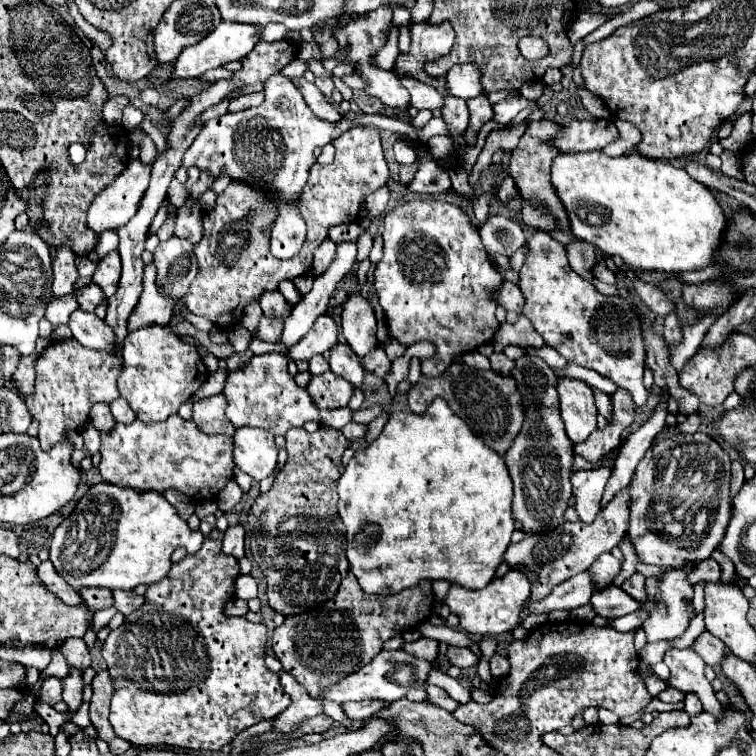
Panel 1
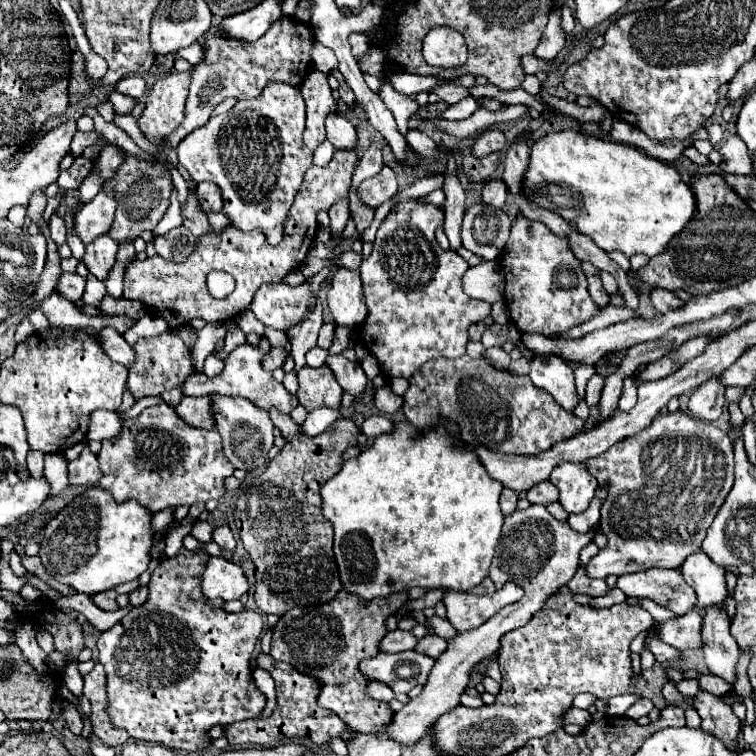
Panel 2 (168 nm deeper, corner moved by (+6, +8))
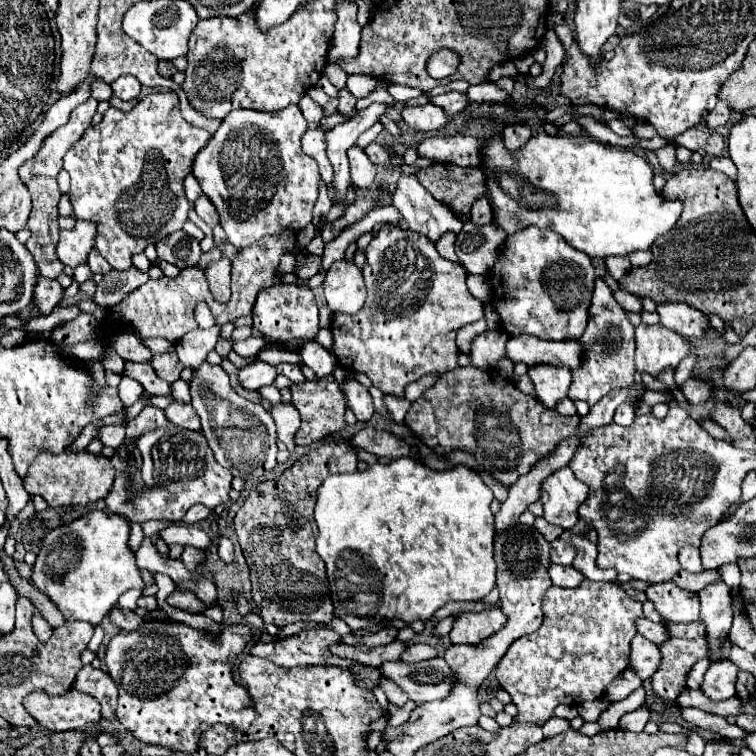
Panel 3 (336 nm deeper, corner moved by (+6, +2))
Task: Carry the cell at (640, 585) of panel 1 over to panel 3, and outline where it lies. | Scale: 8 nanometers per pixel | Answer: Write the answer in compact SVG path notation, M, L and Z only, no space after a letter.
M673 582L653 584L645 594L669 622L693 622L699 618L699 596L677 588Z

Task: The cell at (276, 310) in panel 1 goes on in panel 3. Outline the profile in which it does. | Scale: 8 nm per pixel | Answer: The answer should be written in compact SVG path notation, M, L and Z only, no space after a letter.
M275 284L271 288L263 288L253 308L253 328L259 330L269 344L287 346L291 342L297 342L299 346L303 346L319 332L317 300L313 292L307 286L297 284Z

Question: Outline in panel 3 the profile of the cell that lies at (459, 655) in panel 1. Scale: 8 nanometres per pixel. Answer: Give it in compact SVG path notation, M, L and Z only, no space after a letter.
M411 644L403 654L401 654L401 660L403 662L423 662L423 660L429 660L429 658L435 658L437 652L427 646L427 644Z

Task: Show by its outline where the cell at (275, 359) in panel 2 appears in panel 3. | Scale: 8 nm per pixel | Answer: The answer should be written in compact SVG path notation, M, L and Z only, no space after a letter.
M253 362L245 368L239 370L239 384L245 388L245 390L259 390L263 386L269 386L273 384L277 372L275 372L275 366L271 364L265 364L265 362Z

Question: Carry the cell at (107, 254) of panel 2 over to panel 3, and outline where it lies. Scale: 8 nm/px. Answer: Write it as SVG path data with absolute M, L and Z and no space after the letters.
M95 248L89 252L87 264L89 264L89 268L91 268L93 274L107 274L107 272L111 270L111 268L109 268L109 262L107 262Z

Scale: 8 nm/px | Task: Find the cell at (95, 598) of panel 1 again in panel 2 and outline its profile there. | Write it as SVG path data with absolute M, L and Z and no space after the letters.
M105 590L105 592L97 592L91 596L91 600L101 608L101 610L117 610L117 602L115 602L115 590Z

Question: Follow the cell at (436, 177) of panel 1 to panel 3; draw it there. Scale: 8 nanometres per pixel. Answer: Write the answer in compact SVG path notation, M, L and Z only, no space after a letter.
M427 102L417 108L403 108L403 120L413 130L439 130L449 124L453 118L433 102Z

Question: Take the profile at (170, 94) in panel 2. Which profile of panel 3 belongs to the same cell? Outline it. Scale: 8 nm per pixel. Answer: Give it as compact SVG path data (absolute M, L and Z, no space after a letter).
M171 90L151 92L129 112L109 108L103 114L101 124L91 126L83 138L63 156L63 168L71 176L71 206L73 216L97 224L95 248L109 260L115 270L131 268L131 258L143 252L149 244L155 244L175 230L181 230L187 222L189 200L183 192L183 180L191 174L193 160L201 148L211 140L211 134L201 128L193 128L183 120L179 112L179 98Z

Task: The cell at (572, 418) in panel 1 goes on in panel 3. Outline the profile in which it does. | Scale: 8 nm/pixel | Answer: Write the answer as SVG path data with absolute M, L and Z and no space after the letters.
M537 364L529 368L529 378L537 390L539 400L543 406L553 408L557 400L565 398L565 392L571 384L571 372L565 368L549 366L549 364Z

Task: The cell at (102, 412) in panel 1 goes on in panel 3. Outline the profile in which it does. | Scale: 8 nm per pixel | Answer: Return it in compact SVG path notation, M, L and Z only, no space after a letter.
M111 424L111 426L103 426L99 432L99 438L103 440L105 446L117 448L123 444L125 440L125 428L121 424Z

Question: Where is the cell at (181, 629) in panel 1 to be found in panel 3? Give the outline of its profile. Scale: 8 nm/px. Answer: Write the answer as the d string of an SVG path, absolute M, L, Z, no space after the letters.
M147 620L137 632L119 632L111 638L105 654L107 672L119 688L119 706L115 710L117 718L137 740L187 754L195 752L201 734L217 722L247 730L257 718L257 712L249 708L249 694L233 680L231 668L249 638L251 630L247 626L221 624L221 634L207 634L183 622L169 624L163 620Z

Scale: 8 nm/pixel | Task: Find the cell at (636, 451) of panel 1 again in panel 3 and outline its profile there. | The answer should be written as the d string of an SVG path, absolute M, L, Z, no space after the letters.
M577 524L573 530L561 534L563 540L569 540L575 548L577 548L577 556L573 560L573 568L577 572L581 572L587 580L593 580L593 582L611 582L611 584L617 584L617 572L611 570L611 568L599 568L595 564L595 558L597 558L597 548L593 542L589 542L587 538L583 538L579 532L581 530L589 530L587 524Z

